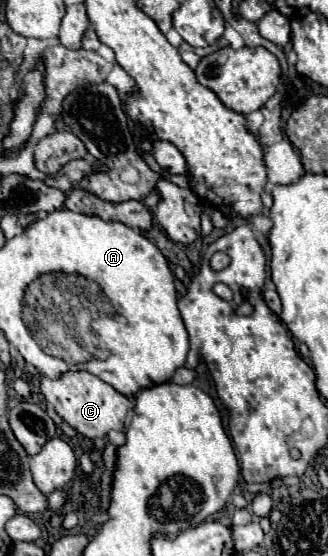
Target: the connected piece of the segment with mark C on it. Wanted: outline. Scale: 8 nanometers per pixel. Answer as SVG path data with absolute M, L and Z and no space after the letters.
M65 372L55 380L41 376L41 392L49 404L57 410L57 414L79 434L87 438L101 438L109 430L123 430L123 420L131 402L127 396L119 394L113 386L93 376L91 372Z

